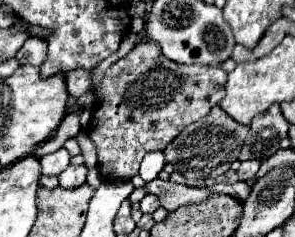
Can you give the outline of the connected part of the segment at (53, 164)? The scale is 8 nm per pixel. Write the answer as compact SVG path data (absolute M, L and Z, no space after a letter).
M59 148L57 152L51 152L51 154L45 154L41 158L41 166L43 166L43 174L49 174L49 176L59 176L67 166L69 166L69 152L65 148Z

